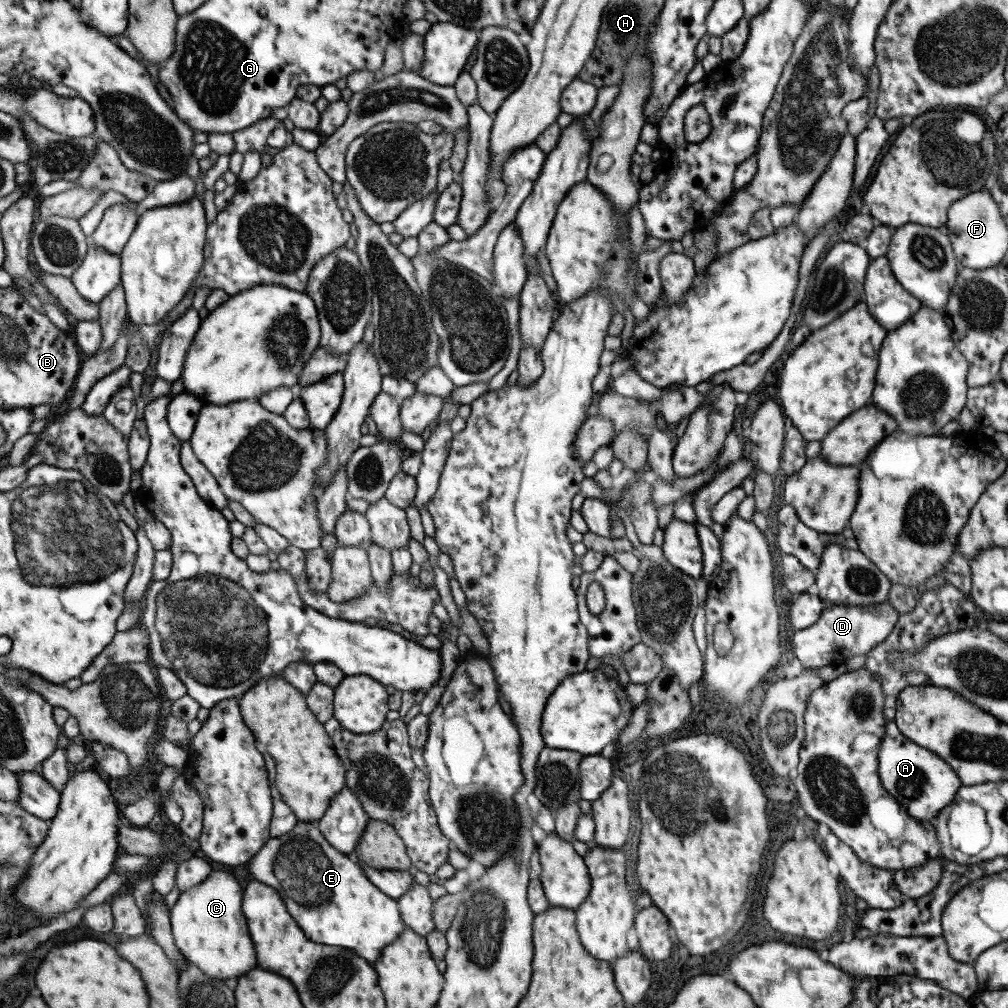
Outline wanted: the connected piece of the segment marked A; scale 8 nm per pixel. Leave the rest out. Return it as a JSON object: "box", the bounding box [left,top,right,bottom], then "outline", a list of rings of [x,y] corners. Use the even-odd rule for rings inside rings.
{"box":[877,720,961,821],"outline":[[[893,720],[886,721],[885,734],[877,751],[877,772],[887,794],[917,820],[932,821],[944,806],[952,802],[961,785],[949,764],[903,736]]]}

